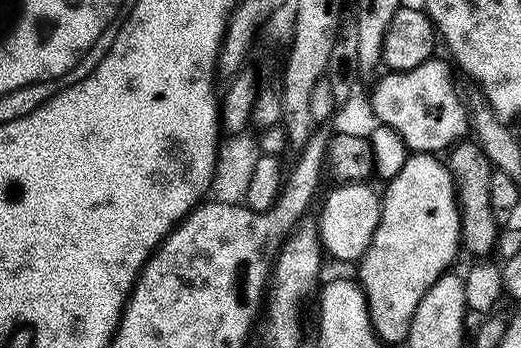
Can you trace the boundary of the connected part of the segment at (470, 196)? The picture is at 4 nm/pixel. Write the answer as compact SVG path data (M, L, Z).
M464 139L455 142L445 157L447 170L455 180L455 192L459 202L459 216L463 218L461 245L475 256L475 259L487 259L496 252L496 241L501 230L497 215L489 203L489 179L493 172L491 161L485 151L474 140Z

